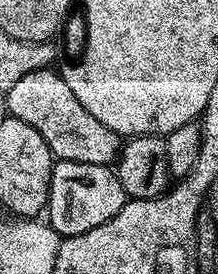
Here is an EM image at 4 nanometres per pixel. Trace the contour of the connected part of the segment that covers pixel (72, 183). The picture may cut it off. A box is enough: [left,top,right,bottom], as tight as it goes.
[44,160,127,238]

